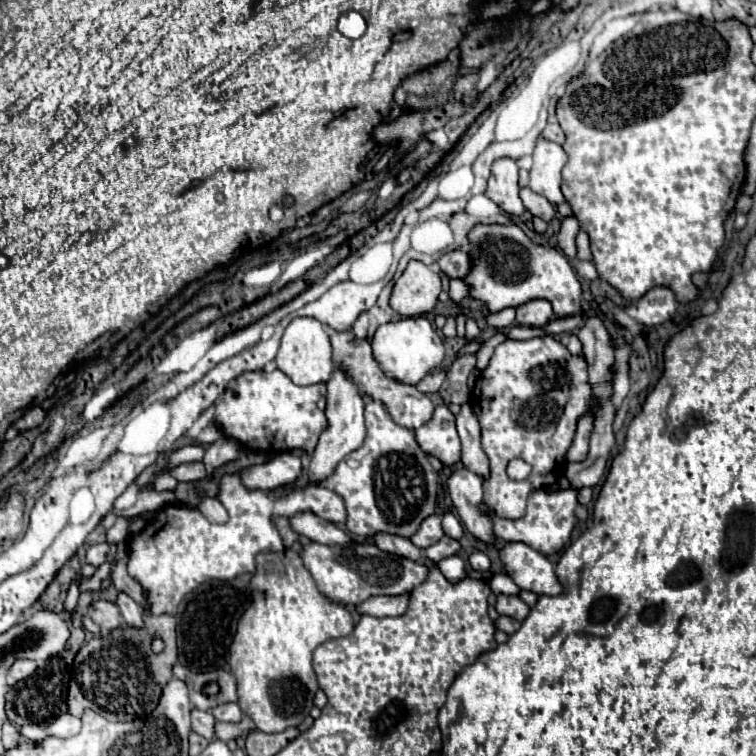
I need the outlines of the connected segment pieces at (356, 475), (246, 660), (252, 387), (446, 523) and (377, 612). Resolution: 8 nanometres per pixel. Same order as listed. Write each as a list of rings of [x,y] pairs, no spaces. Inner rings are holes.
[[[381,401],[365,405],[367,437],[361,449],[349,453],[331,477],[317,483],[343,497],[347,509],[347,531],[359,539],[371,539],[377,533],[389,533],[411,539],[421,521],[435,513],[437,473],[427,455],[419,449],[415,435],[399,427]]]
[[[285,549],[283,553],[259,553],[255,557],[257,571],[251,579],[251,607],[245,609],[237,623],[237,633],[229,647],[229,665],[231,673],[239,683],[239,703],[249,713],[263,733],[279,733],[287,727],[297,727],[313,709],[313,697],[319,691],[317,675],[311,667],[313,651],[329,641],[353,631],[353,617],[343,603],[327,599],[315,585],[311,573],[305,569],[303,559],[293,551]]]
[[[263,369],[263,371],[243,373],[225,389],[221,399],[217,399],[217,403],[215,403],[215,423],[219,421],[219,425],[223,427],[223,433],[227,437],[237,439],[241,445],[245,445],[249,449],[259,449],[259,451],[301,449],[307,455],[311,455],[315,445],[317,445],[317,439],[319,439],[321,431],[327,427],[325,413],[317,409],[317,401],[323,395],[325,395],[325,383],[299,387],[279,369]]]
[[[451,513],[443,515],[443,531],[445,531],[447,537],[457,539],[457,541],[463,537],[463,525],[461,525],[459,519],[457,519],[455,515],[451,515]]]
[[[397,595],[397,597],[375,597],[367,599],[367,603],[361,603],[357,609],[363,615],[373,615],[373,617],[399,617],[407,611],[409,605],[409,595]]]

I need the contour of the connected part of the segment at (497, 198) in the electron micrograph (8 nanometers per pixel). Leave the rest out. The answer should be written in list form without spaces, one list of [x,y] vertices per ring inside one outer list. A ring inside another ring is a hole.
[[[499,159],[493,163],[489,185],[485,195],[493,199],[505,213],[509,215],[523,215],[525,207],[519,199],[519,173],[517,163],[513,159]]]

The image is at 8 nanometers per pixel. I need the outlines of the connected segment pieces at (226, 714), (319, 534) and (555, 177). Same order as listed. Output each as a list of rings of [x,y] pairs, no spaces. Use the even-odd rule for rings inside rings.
[[[225,703],[223,707],[215,707],[213,711],[213,717],[217,721],[231,721],[231,723],[237,723],[241,719],[241,709],[237,703]]]
[[[311,513],[291,517],[291,527],[299,535],[305,535],[311,541],[317,541],[323,545],[343,545],[345,547],[345,545],[353,543],[351,535],[347,531],[343,531],[337,525],[327,523],[325,519],[319,519],[317,515],[311,515]]]
[[[539,139],[533,151],[533,167],[531,167],[531,185],[529,189],[547,197],[553,205],[565,201],[561,193],[561,169],[567,163],[567,153],[561,145],[551,143],[547,139]]]

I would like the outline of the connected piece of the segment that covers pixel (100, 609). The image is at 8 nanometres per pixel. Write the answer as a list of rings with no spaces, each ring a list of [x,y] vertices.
[[[95,601],[95,603],[89,607],[89,617],[91,617],[101,629],[107,629],[107,631],[125,627],[117,605],[115,605],[115,603],[109,603],[109,601]]]

